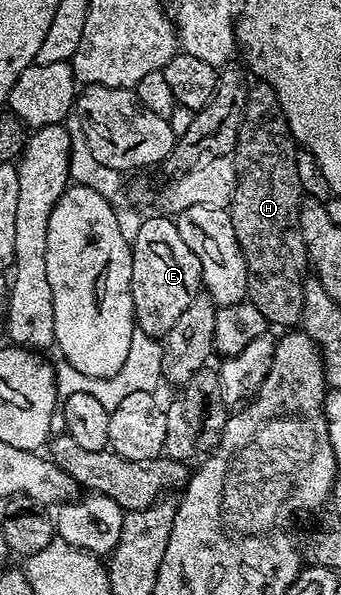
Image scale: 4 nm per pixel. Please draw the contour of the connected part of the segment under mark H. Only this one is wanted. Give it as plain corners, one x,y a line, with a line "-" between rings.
251,83
240,134
232,153
238,181
228,211
246,263
246,300
264,314
270,326
279,324
282,330
301,321
302,282
308,276
304,234
300,234
300,206
304,193
297,174
299,149
276,90
272,90
270,84

